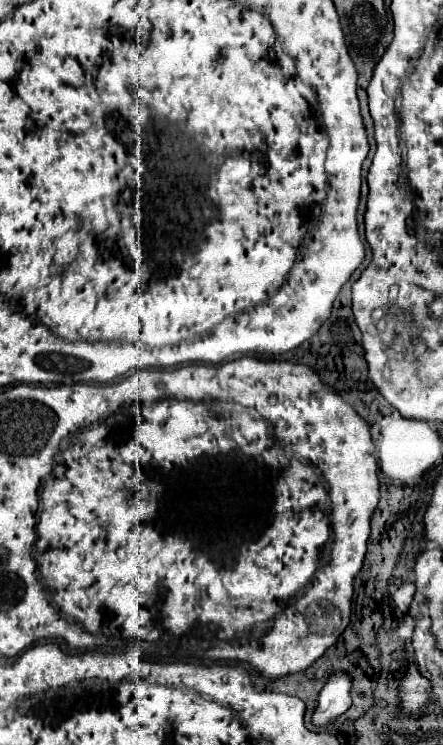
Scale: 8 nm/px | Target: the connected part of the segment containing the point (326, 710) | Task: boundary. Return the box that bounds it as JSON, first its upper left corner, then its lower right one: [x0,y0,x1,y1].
[313,671,351,727]

